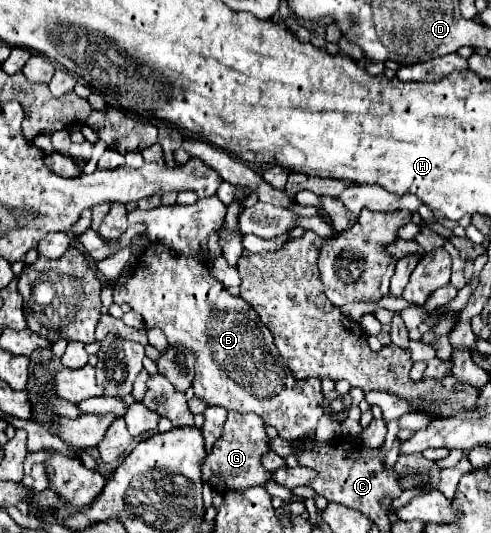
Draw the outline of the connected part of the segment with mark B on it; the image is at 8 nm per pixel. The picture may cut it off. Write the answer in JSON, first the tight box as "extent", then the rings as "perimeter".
{"extent":[114,243,324,441],"perimeter":[[[150,243],[136,261],[126,283],[114,287],[114,303],[128,303],[142,315],[146,327],[158,327],[164,331],[170,347],[188,349],[196,357],[196,375],[192,381],[194,397],[200,397],[208,405],[224,407],[226,411],[252,411],[262,417],[266,425],[272,425],[286,441],[298,441],[304,435],[312,435],[316,431],[318,419],[324,413],[320,379],[294,379],[292,373],[288,373],[288,365],[284,365],[284,359],[272,341],[270,329],[260,323],[256,311],[242,297],[230,295],[226,287],[216,277],[212,277],[208,263],[194,251],[174,251],[164,249],[164,245]]]}

